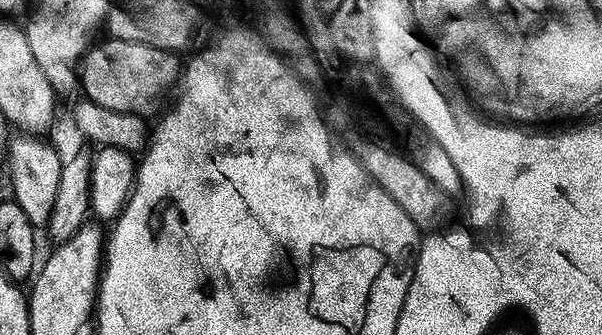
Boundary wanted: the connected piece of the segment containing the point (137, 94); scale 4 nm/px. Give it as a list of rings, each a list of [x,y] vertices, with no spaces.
[[[112,37],[106,40],[106,43],[98,42],[90,47],[81,61],[79,85],[84,98],[95,105],[103,105],[103,109],[131,111],[134,115],[144,116],[145,111],[151,110],[168,93],[169,86],[178,82],[183,70],[182,64],[177,64],[178,56],[172,51],[135,41]]]

